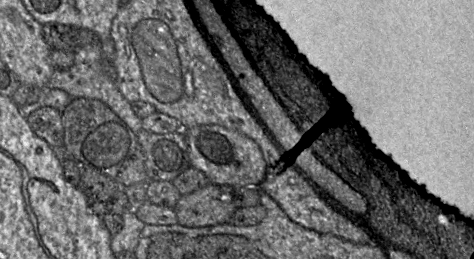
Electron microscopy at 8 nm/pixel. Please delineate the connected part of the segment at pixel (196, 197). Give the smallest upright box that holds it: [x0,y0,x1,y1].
[174,183,237,228]

